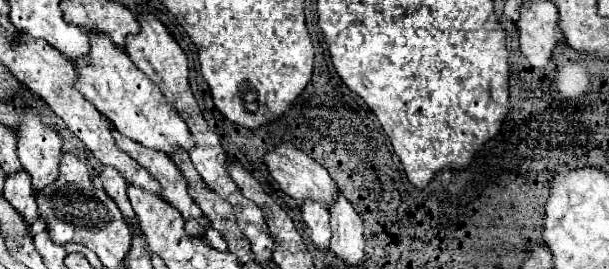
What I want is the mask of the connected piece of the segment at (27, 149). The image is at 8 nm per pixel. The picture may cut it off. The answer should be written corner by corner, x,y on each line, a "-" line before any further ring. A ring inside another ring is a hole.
25,110
23,124
17,140
17,156
23,170
31,176
33,192
41,192
47,184
55,182
61,160
63,138
55,128
45,126
35,110

